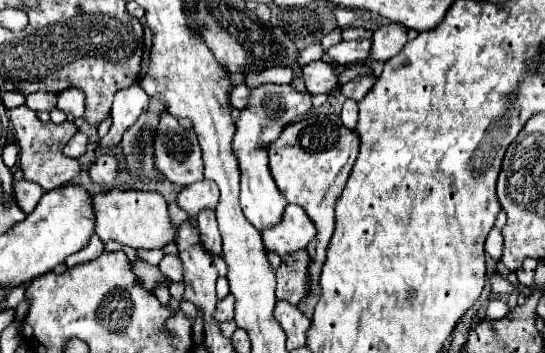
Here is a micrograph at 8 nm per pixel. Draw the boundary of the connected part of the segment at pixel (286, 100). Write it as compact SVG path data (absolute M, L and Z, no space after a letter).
M279 85L277 91L263 91L261 95L255 95L255 101L253 101L253 89L251 89L247 103L249 105L245 109L241 109L239 119L235 123L233 155L237 157L239 169L241 169L241 207L243 207L243 213L251 225L255 225L257 229L263 229L263 227L271 227L277 221L281 221L283 209L287 205L285 197L279 193L279 189L271 177L267 149L281 135L281 131L287 125L301 119L311 109L311 95L299 93L295 89L287 89L285 85Z

